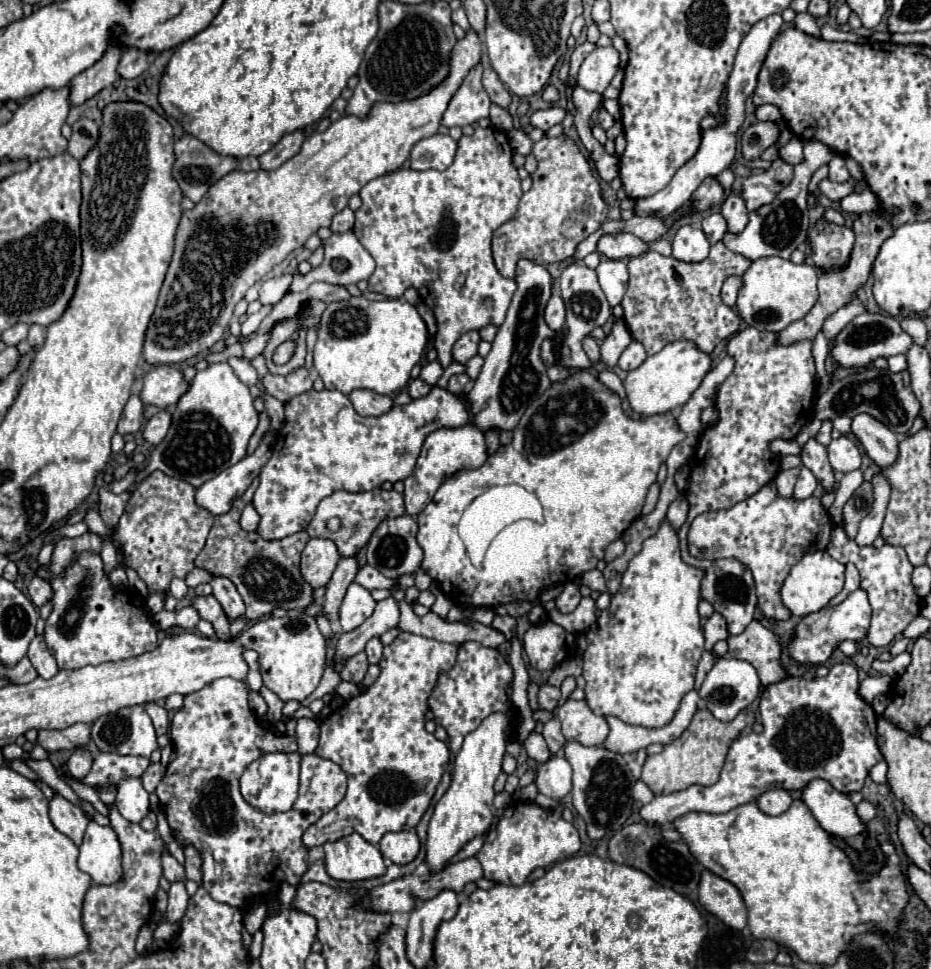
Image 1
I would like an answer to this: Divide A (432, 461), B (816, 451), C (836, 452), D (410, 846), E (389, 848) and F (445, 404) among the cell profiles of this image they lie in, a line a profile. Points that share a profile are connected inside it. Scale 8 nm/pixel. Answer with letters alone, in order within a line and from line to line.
A
B
C
D E
F

